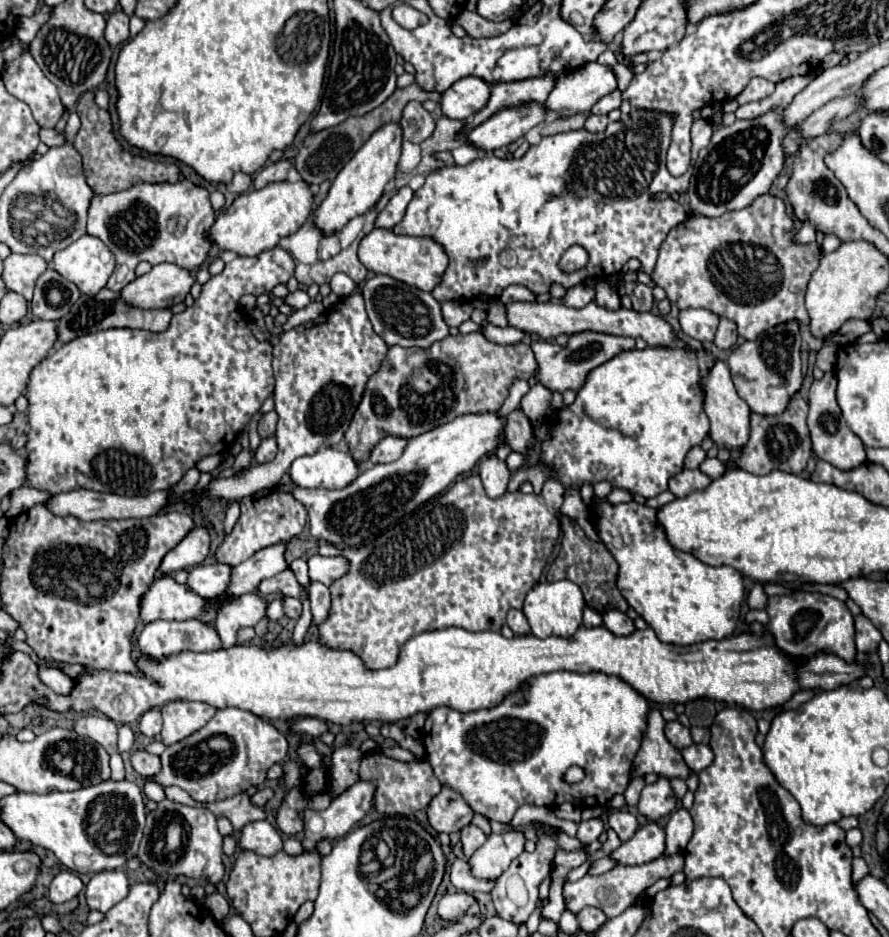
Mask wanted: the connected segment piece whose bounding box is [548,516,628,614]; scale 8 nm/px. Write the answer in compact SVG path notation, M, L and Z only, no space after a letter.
M560 516L560 524L562 524L562 548L554 560L554 564L550 566L548 572L548 580L570 580L574 584L578 584L584 592L584 600L586 604L600 612L606 614L610 610L620 610L626 612L628 610L628 602L624 600L624 596L620 596L620 590L616 588L616 578L618 578L618 564L614 560L614 556L608 552L608 548L600 542L592 542L584 530L570 518Z

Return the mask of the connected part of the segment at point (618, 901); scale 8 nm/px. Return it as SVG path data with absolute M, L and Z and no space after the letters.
M662 854L660 858L642 864L642 866L616 866L610 872L602 874L602 876L584 876L578 882L568 882L564 884L564 900L566 900L566 908L572 912L580 912L584 906L596 906L602 908L602 912L608 918L614 918L618 914L622 914L626 908L632 906L632 902L638 898L638 894L642 894L650 884L654 884L660 878L670 878L672 874L682 870L682 854L672 854L666 856Z

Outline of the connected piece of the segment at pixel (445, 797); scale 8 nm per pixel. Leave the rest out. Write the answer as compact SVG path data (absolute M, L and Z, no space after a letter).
M442 788L442 792L428 806L428 824L436 832L460 832L464 826L472 822L472 808L458 796L458 792L450 788Z

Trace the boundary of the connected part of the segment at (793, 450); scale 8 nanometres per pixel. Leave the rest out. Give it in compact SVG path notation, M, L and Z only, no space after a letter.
M794 394L788 408L778 416L760 416L750 412L750 440L734 460L736 466L750 474L766 474L772 470L800 474L812 456L806 416L808 416L808 404L800 394Z

